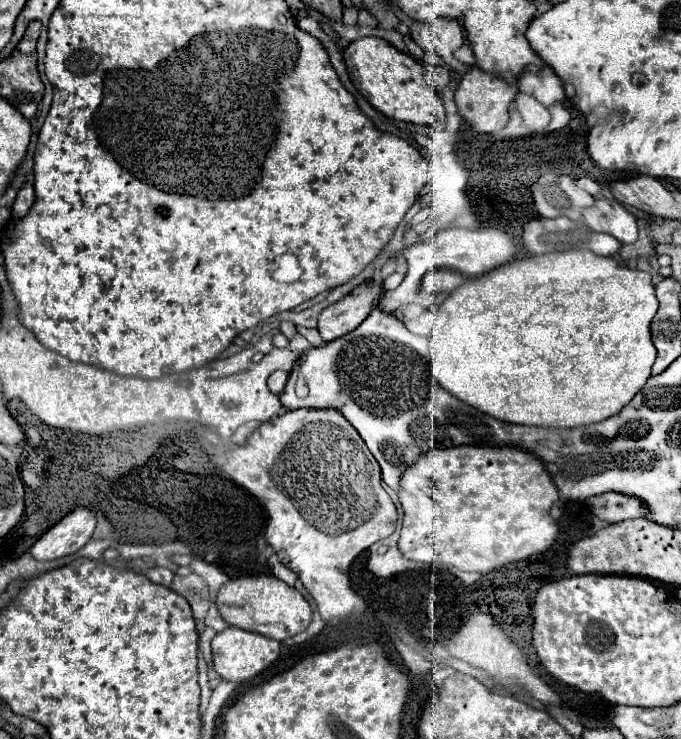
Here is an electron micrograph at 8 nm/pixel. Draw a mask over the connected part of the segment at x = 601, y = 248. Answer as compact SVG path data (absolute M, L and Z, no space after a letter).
M592 232L586 246L588 246L594 254L598 254L598 256L614 256L614 254L620 250L622 244L620 244L614 236Z

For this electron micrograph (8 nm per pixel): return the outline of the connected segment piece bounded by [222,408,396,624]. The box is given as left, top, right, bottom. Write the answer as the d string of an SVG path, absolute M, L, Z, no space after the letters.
M290 410L260 424L248 436L244 446L230 448L222 472L264 504L268 510L268 526L264 536L278 554L280 562L296 572L306 590L314 596L322 620L326 624L346 624L358 620L366 610L366 602L352 592L348 566L362 550L394 532L396 506L382 488L376 458L370 454L364 440L360 440L360 434L352 428L352 424L348 424L348 420L344 420L344 416L336 410Z

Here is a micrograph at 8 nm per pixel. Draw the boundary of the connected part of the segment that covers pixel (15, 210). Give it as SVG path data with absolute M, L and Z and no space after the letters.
M24 182L12 204L12 216L22 218L28 212L28 208L32 206L32 202L34 202L34 188L28 182Z

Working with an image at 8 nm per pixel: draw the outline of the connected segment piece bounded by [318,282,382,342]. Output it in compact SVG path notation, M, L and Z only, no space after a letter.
M376 282L358 284L342 300L324 308L318 318L318 332L322 340L330 342L358 328L364 322L364 318L370 314L370 310L378 304L380 288L382 286Z

